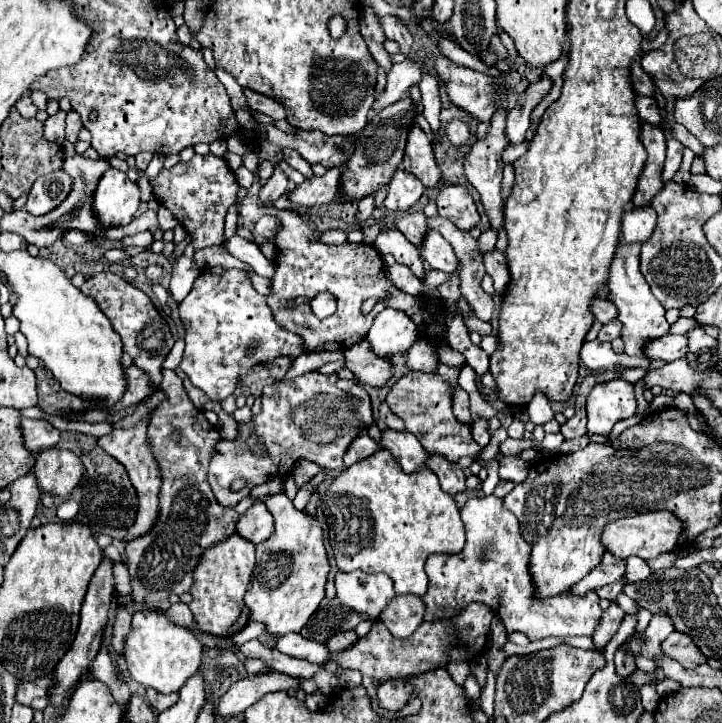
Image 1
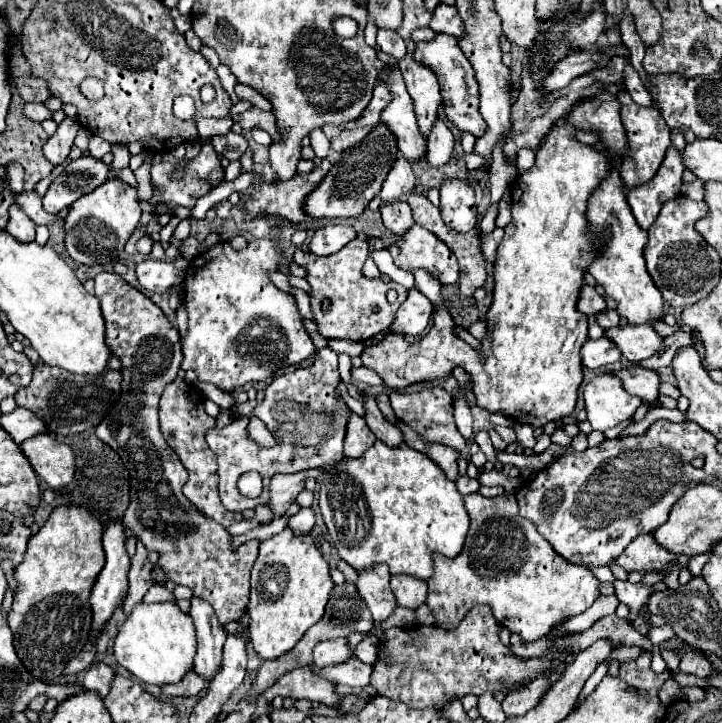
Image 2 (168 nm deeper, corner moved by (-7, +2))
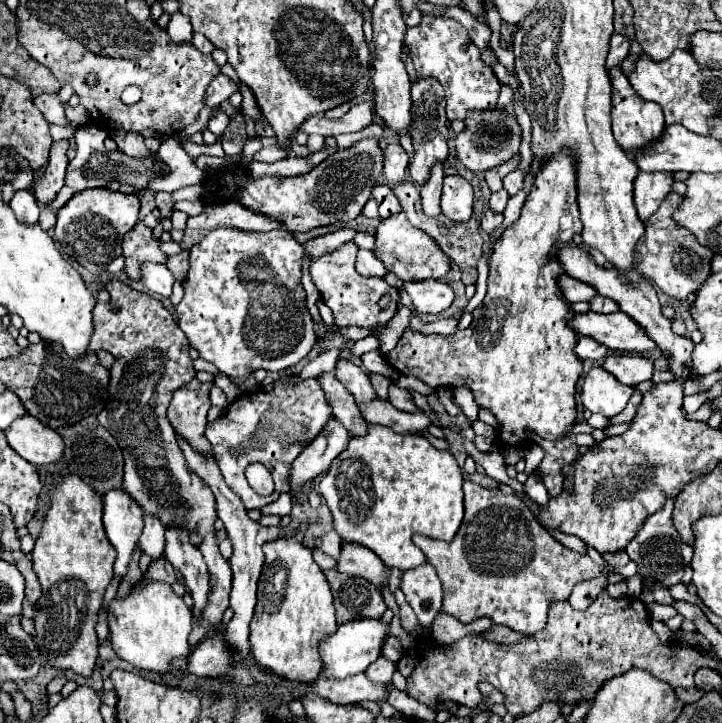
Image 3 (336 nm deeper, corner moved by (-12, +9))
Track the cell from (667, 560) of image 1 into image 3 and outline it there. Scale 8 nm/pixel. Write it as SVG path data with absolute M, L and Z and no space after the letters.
M464 482L464 506L466 506L464 520L450 542L434 540L422 534L412 536L412 542L424 552L426 560L436 568L438 578L442 580L444 586L442 610L464 624L486 616L496 624L504 624L516 632L522 632L524 636L532 636L544 628L550 604L556 600L568 600L574 584L582 580L592 580L598 574L613 573L630 578L637 573L637 566L633 561L623 567L602 566L596 564L590 556L578 554L562 546L538 524L538 520L532 516L532 512L524 506L524 502L516 494L504 496L500 490L486 490L480 484Z

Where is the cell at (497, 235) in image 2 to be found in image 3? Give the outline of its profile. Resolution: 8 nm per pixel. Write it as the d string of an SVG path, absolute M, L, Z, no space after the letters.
M486 210L484 212L484 216L482 216L482 220L480 220L480 228L486 232L486 234L490 234L494 228L498 228L500 224L502 224L502 214L500 212L494 212L494 210Z

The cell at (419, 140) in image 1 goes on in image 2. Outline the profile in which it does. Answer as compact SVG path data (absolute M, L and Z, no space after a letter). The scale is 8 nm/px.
M389 69L389 71L381 71L381 79L387 83L387 87L393 95L393 101L381 113L381 121L387 123L389 129L395 133L397 145L399 145L399 151L403 153L403 157L411 163L421 161L423 151L427 151L427 143L425 143L427 139L423 139L423 135L419 135L419 125L415 119L413 103L411 103L411 97L407 95L403 77L399 71Z

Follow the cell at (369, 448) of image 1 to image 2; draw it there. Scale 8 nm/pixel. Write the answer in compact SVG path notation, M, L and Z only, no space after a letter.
M353 413L351 419L349 419L349 425L347 425L347 439L345 439L345 447L343 447L345 457L357 459L367 449L371 449L373 443L375 443L375 435L371 435L371 429L367 427L367 421Z

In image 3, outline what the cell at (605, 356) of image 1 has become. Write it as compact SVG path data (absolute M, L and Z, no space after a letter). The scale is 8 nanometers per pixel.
M580 336L576 346L574 346L574 352L576 352L576 356L580 360L586 360L586 358L600 360L600 358L604 358L606 348L604 348L604 344L600 344L600 342L596 342L596 340L588 338L588 336Z

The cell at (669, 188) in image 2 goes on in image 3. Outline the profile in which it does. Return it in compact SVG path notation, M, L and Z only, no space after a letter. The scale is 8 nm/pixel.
M640 172L634 180L634 204L640 220L648 220L672 188L670 172Z

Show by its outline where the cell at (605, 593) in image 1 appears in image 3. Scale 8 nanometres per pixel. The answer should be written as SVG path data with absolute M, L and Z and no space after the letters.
M598 576L594 580L588 580L588 582L580 582L576 584L576 588L572 590L568 602L576 608L576 610L584 610L588 608L596 596L608 586L608 576Z

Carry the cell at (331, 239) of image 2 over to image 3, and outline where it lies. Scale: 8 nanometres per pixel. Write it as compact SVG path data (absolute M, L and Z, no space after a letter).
M234 228L210 230L198 244L190 248L190 270L184 286L184 298L176 306L178 326L190 340L190 346L198 350L200 358L214 364L230 378L242 378L258 368L268 372L282 372L296 366L308 356L316 344L314 322L306 308L306 292L302 288L302 260L304 256L316 258L334 252L338 246L350 242L356 236L350 228L334 230L326 236L318 236L304 244L298 244L292 232L276 228L270 232L240 232Z

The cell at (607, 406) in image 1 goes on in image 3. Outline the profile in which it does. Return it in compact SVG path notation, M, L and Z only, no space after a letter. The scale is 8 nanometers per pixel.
M592 368L582 384L582 404L590 412L598 412L606 418L614 418L624 410L632 396L632 388L620 384L604 368Z

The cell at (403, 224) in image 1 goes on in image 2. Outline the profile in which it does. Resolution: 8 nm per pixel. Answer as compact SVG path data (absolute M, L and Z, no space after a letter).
M405 201L387 203L381 207L381 217L387 227L387 231L395 235L403 235L403 231L409 231L415 225L415 219L411 219L411 207L407 207Z

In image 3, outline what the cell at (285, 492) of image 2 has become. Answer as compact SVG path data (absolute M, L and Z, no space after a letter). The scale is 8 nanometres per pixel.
M336 420L330 424L334 426L324 428L324 432L320 432L320 436L316 436L316 440L312 440L312 444L308 444L308 448L304 448L304 452L300 452L300 456L294 460L290 472L292 490L300 490L306 480L316 478L318 474L326 474L332 460L346 450L350 442L348 430Z

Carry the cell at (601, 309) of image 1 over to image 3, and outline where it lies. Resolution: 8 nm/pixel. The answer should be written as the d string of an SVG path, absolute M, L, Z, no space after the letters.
M560 276L560 290L564 292L564 298L574 304L574 302L590 302L596 296L596 290L592 290L592 286L574 280L570 276Z

